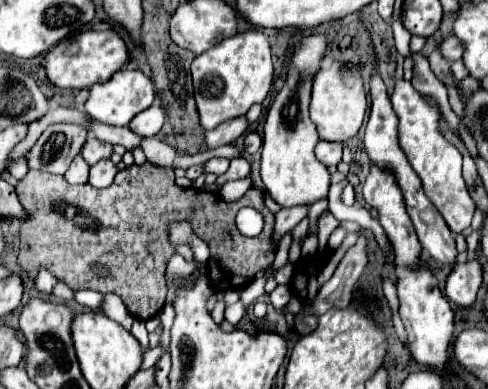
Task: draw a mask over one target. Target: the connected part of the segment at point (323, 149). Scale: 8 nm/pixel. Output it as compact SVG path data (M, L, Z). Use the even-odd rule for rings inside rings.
M319 141L317 147L315 147L315 155L317 159L331 167L331 165L337 165L341 161L341 143L329 143L329 141Z

